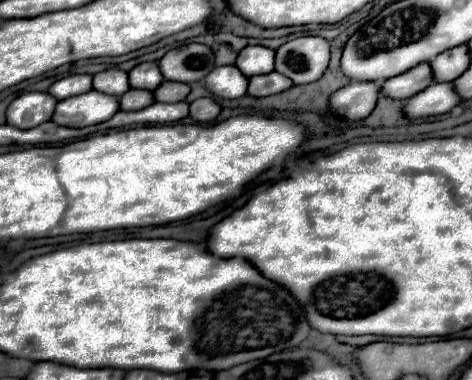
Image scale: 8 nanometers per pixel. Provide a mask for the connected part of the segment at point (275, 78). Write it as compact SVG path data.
M270 72L264 76L252 76L250 84L248 84L248 94L262 98L262 96L270 96L270 94L288 90L290 86L292 86L290 78L284 78L284 74L280 74L280 72Z

